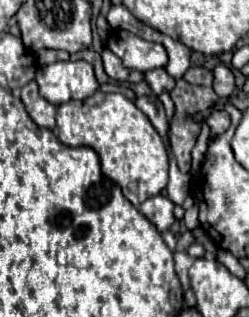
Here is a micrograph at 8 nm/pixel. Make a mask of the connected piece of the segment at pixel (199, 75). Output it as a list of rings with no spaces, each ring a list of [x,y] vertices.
[[[203,66],[189,68],[184,75],[184,79],[197,86],[211,86],[213,82],[212,73]]]

